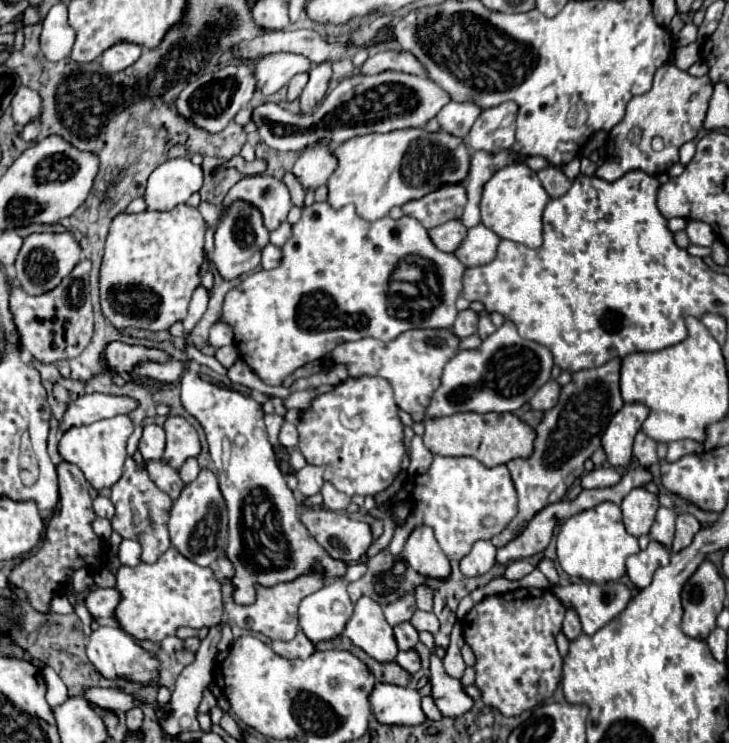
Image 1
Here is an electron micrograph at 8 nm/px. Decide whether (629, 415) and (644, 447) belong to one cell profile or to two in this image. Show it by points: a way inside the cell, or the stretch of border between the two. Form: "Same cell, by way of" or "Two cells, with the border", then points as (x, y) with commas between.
Two cells, with the border (633, 461), (632, 448), (634, 445), (634, 438), (636, 437), (636, 434), (640, 430), (642, 430)

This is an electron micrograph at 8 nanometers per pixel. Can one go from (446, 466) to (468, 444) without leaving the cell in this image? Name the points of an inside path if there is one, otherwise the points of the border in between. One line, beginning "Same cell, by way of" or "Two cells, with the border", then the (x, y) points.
Two cells, with the border (434, 456), (474, 457), (487, 467), (507, 464)

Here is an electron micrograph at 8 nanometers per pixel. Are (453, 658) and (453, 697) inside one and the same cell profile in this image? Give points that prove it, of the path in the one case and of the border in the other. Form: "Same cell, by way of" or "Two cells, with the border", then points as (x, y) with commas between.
Two cells, with the border (442, 660), (442, 664), (444, 665), (446, 672), (449, 675), (451, 675), (451, 677), (455, 677), (455, 679), (461, 680)

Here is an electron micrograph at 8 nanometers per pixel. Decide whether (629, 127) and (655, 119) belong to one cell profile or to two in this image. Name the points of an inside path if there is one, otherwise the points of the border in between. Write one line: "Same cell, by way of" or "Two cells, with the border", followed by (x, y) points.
Same cell, by way of (629, 124)

